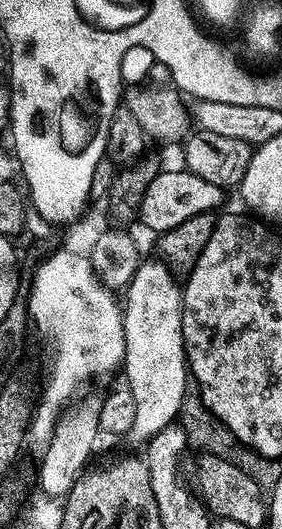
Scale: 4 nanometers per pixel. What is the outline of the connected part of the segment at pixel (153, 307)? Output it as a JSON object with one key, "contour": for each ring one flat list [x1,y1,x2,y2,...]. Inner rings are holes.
{"contour":[[145,260,127,288,128,303,124,305,126,355,123,361,126,385,136,403,136,420,127,433,127,442,144,447,152,438,166,430,181,416,183,403,190,391,189,362,186,360,186,344,183,339,183,288,165,262]]}

